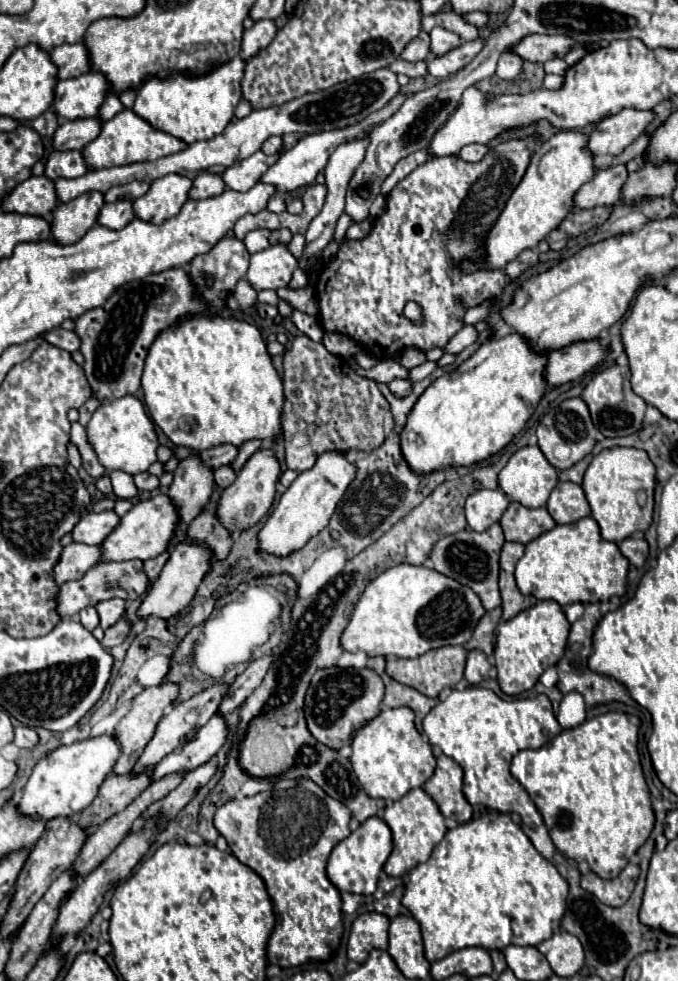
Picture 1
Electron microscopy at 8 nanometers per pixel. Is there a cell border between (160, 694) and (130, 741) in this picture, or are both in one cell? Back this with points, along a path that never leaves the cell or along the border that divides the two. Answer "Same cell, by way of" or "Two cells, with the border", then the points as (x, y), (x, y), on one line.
Same cell, by way of (143, 717)

